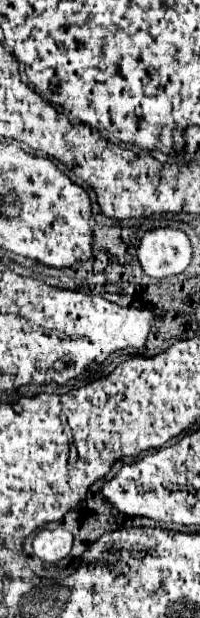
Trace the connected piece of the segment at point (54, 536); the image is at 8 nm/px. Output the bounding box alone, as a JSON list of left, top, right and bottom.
[33,529,73,563]

